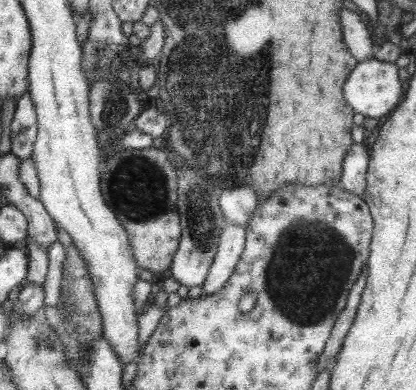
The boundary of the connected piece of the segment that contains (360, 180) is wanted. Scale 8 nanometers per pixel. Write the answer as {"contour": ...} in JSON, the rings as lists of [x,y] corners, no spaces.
{"contour":[[[364,143],[351,144],[340,166],[339,186],[359,198],[365,192],[366,168],[370,160],[368,154],[369,151],[365,148]]]}

